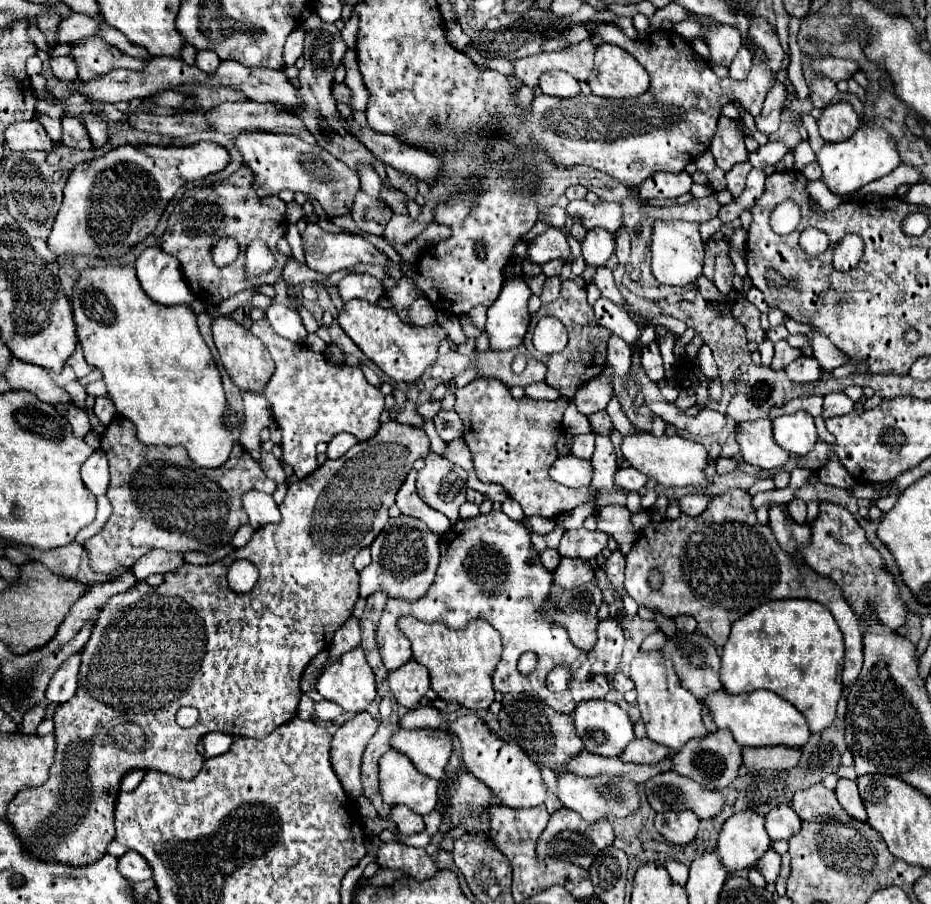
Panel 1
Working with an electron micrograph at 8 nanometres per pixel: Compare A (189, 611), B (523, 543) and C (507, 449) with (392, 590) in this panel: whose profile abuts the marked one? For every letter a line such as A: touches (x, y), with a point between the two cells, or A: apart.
A: touches (379, 533)
B: touches (430, 584)
C: apart

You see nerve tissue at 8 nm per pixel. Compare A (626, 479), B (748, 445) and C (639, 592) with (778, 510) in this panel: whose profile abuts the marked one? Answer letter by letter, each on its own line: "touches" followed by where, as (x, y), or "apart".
A: apart
B: apart
C: touches (780, 544)

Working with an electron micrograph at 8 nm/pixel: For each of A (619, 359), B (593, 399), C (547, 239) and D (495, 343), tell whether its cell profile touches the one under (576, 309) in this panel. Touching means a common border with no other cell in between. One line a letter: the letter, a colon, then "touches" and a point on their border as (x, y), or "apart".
A: touches (606, 348)
B: touches (585, 383)
C: apart
D: touches (527, 329)

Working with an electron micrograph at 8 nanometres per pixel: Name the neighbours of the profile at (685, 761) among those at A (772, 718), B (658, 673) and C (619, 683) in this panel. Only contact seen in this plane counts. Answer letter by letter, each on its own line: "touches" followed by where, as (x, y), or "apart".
A: touches (732, 736)
B: touches (691, 740)
C: apart

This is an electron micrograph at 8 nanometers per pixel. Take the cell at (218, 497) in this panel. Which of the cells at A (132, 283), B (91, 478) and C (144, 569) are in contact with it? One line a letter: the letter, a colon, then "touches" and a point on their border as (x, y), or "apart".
A: touches (175, 446)
B: touches (107, 468)
C: touches (157, 548)

